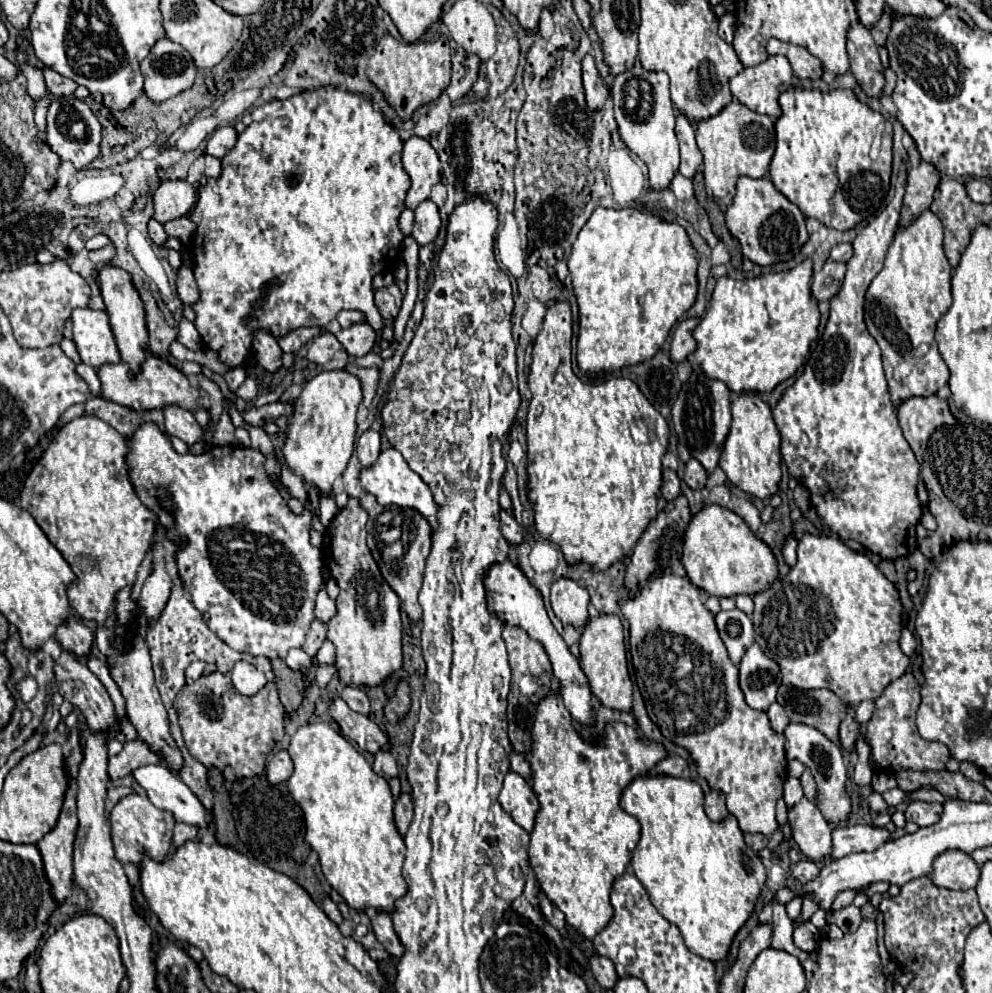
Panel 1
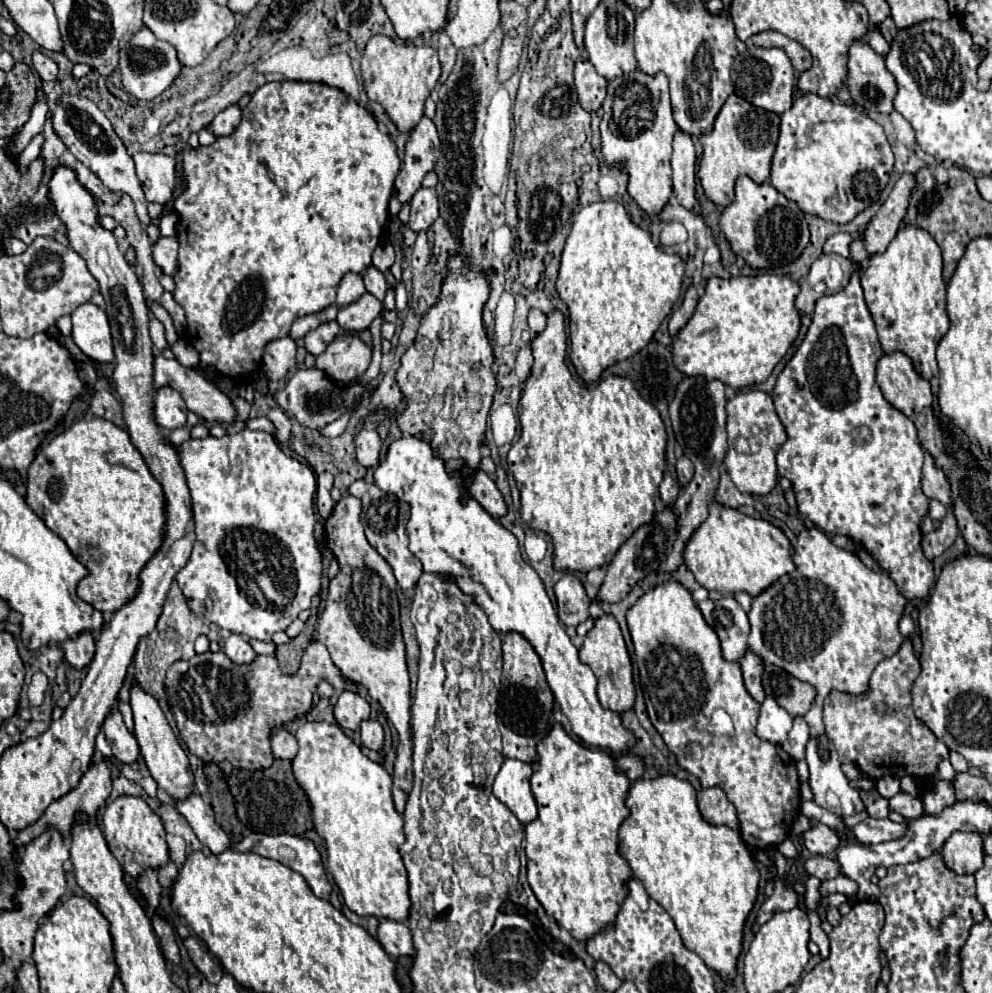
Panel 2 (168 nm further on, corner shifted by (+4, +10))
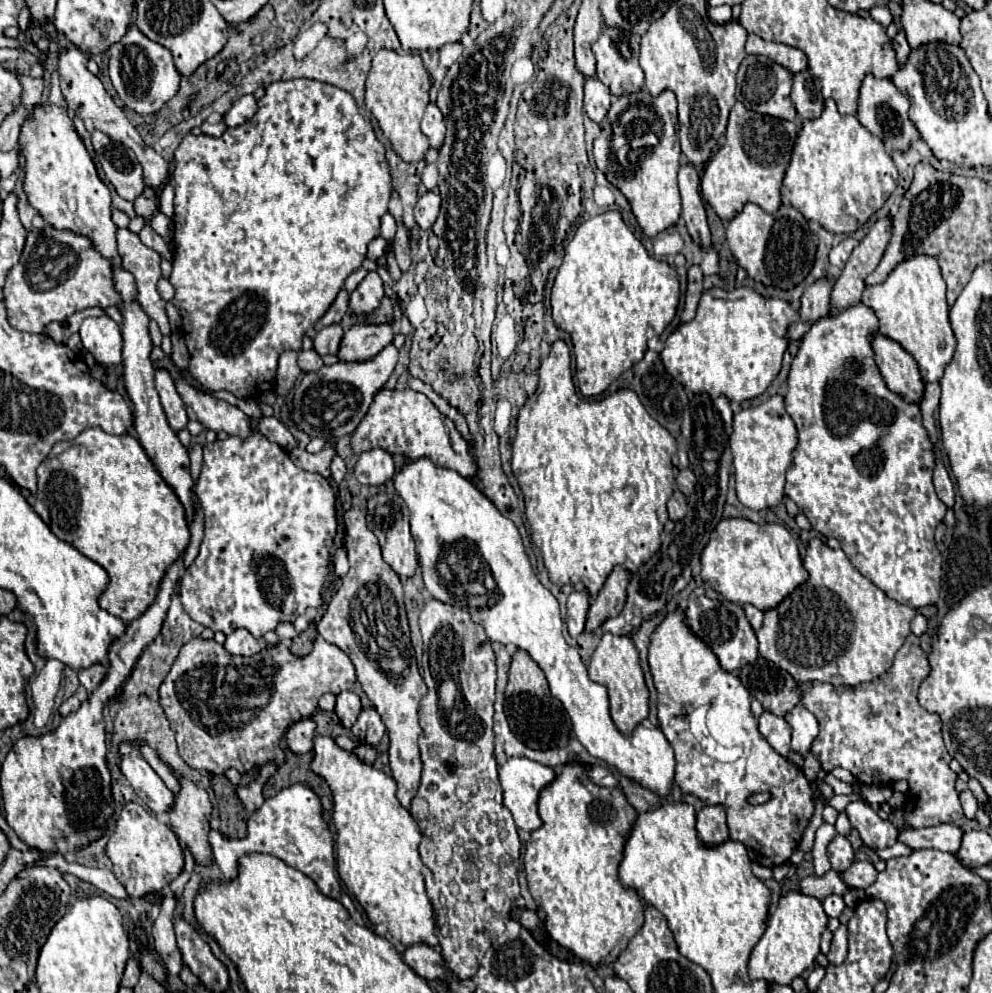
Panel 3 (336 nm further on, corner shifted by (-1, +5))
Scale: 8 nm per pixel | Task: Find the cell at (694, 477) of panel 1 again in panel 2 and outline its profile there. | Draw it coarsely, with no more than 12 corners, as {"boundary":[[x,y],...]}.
{"boundary":[[684,455],[676,463],[678,481],[688,485],[694,475],[692,461]]}

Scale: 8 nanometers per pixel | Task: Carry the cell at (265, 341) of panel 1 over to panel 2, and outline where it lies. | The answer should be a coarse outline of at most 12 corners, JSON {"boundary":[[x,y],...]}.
{"boundary":[[290,337],[268,341],[264,371],[282,379],[296,365],[296,343]]}

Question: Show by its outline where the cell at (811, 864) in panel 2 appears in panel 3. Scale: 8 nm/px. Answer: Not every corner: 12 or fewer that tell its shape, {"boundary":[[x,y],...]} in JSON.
{"boundary":[[869,860],[855,862],[839,874],[851,888],[865,890],[877,878]]}

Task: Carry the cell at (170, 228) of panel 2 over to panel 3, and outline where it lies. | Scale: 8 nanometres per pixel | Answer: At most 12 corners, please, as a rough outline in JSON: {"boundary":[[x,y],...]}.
{"boundary":[[165,182],[159,190],[159,210],[173,218],[173,186]]}

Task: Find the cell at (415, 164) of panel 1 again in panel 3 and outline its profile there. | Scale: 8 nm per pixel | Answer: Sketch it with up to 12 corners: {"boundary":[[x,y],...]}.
{"boundary":[[429,102],[421,132],[429,144],[441,148],[445,122],[437,104]]}

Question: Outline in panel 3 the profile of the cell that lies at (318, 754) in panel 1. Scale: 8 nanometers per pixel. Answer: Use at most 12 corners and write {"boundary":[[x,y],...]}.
{"boundary":[[315,738],[337,872],[403,946],[439,946],[397,782]]}

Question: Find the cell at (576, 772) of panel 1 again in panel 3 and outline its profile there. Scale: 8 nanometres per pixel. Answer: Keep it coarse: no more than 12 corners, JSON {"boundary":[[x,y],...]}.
{"boundary":[[567,764],[523,856],[551,938],[613,964],[643,926],[617,876],[635,808]]}

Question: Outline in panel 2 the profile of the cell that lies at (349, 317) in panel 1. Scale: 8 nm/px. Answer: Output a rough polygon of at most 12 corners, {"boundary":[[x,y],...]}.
{"boundary":[[348,273],[338,285],[336,305],[358,301],[366,293],[362,275]]}

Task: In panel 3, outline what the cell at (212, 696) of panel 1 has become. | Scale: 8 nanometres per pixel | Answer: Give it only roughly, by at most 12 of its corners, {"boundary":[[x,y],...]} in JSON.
{"boundary":[[323,638],[181,646],[159,686],[193,770],[281,766],[289,726],[353,690]]}

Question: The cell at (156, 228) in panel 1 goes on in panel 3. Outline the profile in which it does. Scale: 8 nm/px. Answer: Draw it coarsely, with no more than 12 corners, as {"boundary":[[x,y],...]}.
{"boundary":[[93,134],[107,180],[125,200],[141,196],[145,182],[131,150]]}

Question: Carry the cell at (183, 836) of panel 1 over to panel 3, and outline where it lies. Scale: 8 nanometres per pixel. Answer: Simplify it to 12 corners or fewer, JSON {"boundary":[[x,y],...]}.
{"boundary":[[165,892],[161,914],[153,924],[155,950],[167,970],[183,968],[175,944],[175,896]]}

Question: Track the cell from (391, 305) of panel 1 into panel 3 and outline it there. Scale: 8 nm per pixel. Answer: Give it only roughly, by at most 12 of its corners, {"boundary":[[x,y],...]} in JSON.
{"boundary":[[371,240],[367,256],[375,262],[385,254],[387,240]]}

